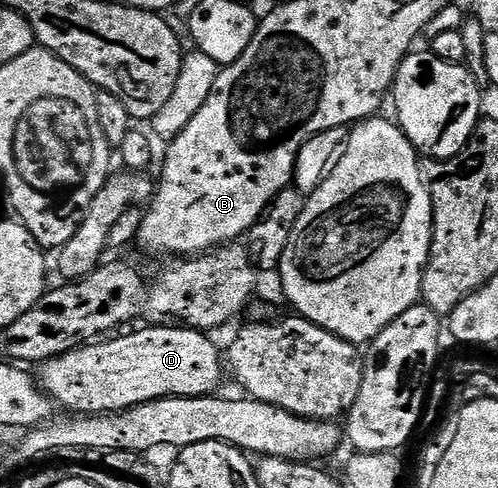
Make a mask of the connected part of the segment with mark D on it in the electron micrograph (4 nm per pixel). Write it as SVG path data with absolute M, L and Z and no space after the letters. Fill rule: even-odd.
M148 324L143 328L145 330L136 330L133 334L121 333L107 340L78 346L43 363L39 367L38 381L44 393L53 403L60 405L61 402L68 409L65 411L87 416L130 410L133 406L141 406L159 398L203 398L219 391L216 389L220 386L224 370L226 374L226 366L222 361L222 350L208 339L211 337L205 331L190 330L179 324Z

